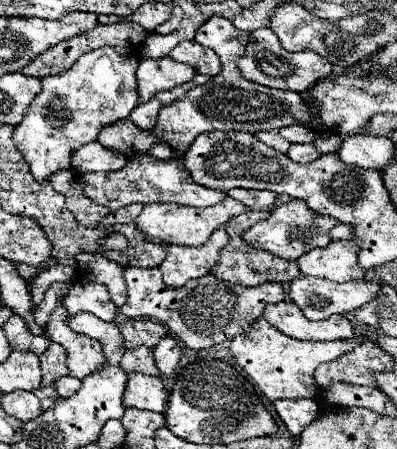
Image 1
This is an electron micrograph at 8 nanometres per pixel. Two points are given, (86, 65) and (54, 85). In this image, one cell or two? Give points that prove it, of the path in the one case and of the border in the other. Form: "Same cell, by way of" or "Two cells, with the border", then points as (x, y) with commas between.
Same cell, by way of (70, 77)

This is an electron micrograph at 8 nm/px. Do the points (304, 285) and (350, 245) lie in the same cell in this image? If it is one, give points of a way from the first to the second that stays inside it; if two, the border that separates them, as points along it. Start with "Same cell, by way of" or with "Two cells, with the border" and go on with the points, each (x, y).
Two cells, with the border (302, 275), (316, 276), (319, 278), (324, 278), (327, 280), (332, 280), (333, 282), (340, 283), (350, 282), (351, 280), (364, 279)

